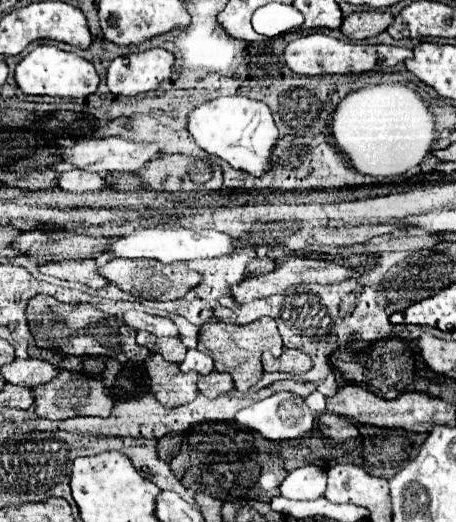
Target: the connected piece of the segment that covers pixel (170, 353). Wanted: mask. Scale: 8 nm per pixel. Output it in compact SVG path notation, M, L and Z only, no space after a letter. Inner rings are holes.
M138 331L136 343L148 347L150 353L158 353L158 355L162 355L164 359L168 359L172 363L184 361L186 351L188 351L178 337L156 337L148 331Z

